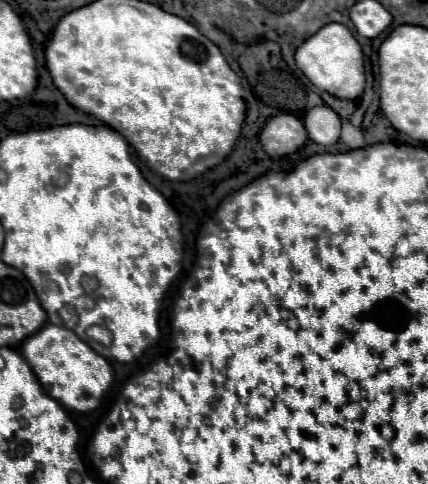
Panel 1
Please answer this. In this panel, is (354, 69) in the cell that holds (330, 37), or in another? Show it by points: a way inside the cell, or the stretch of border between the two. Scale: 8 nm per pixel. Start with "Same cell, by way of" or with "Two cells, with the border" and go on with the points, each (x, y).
Same cell, by way of (345, 53)

